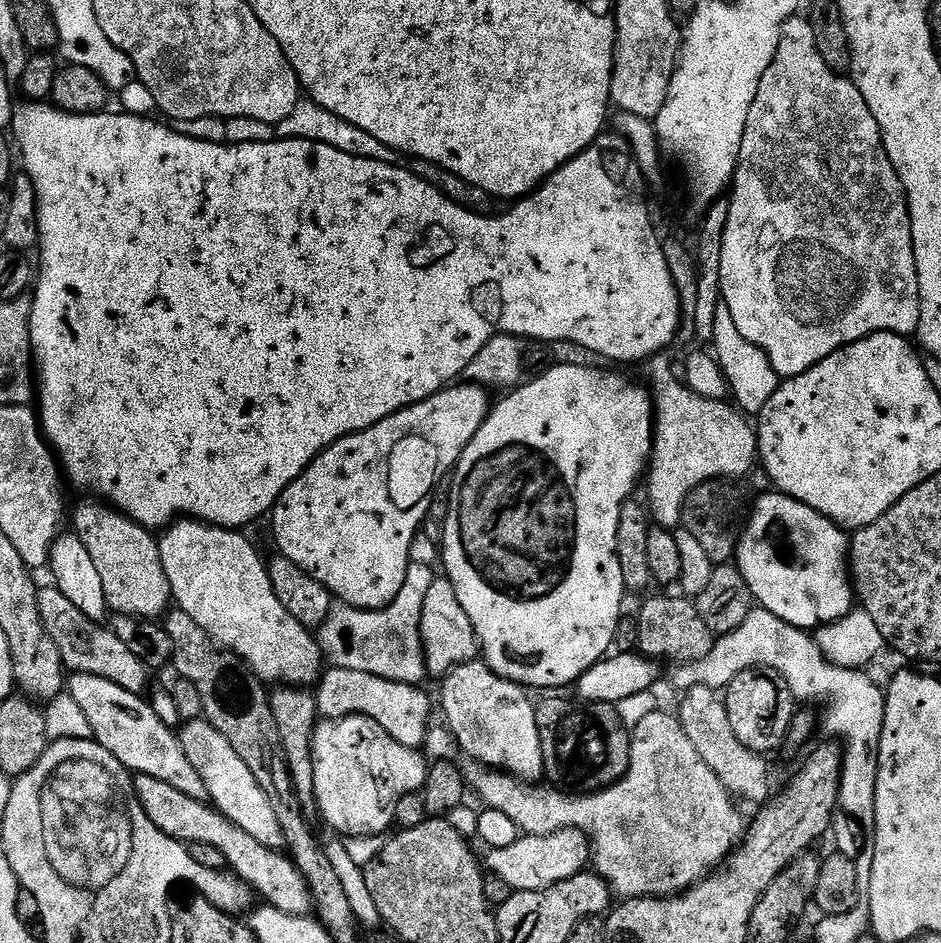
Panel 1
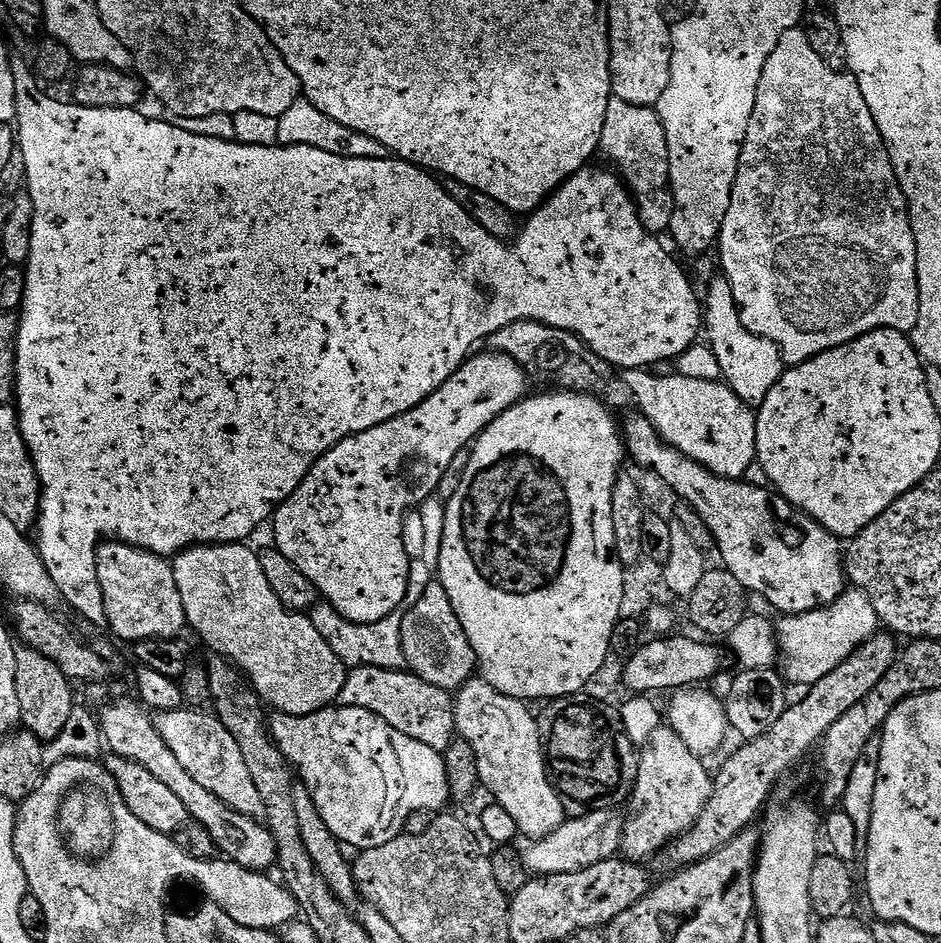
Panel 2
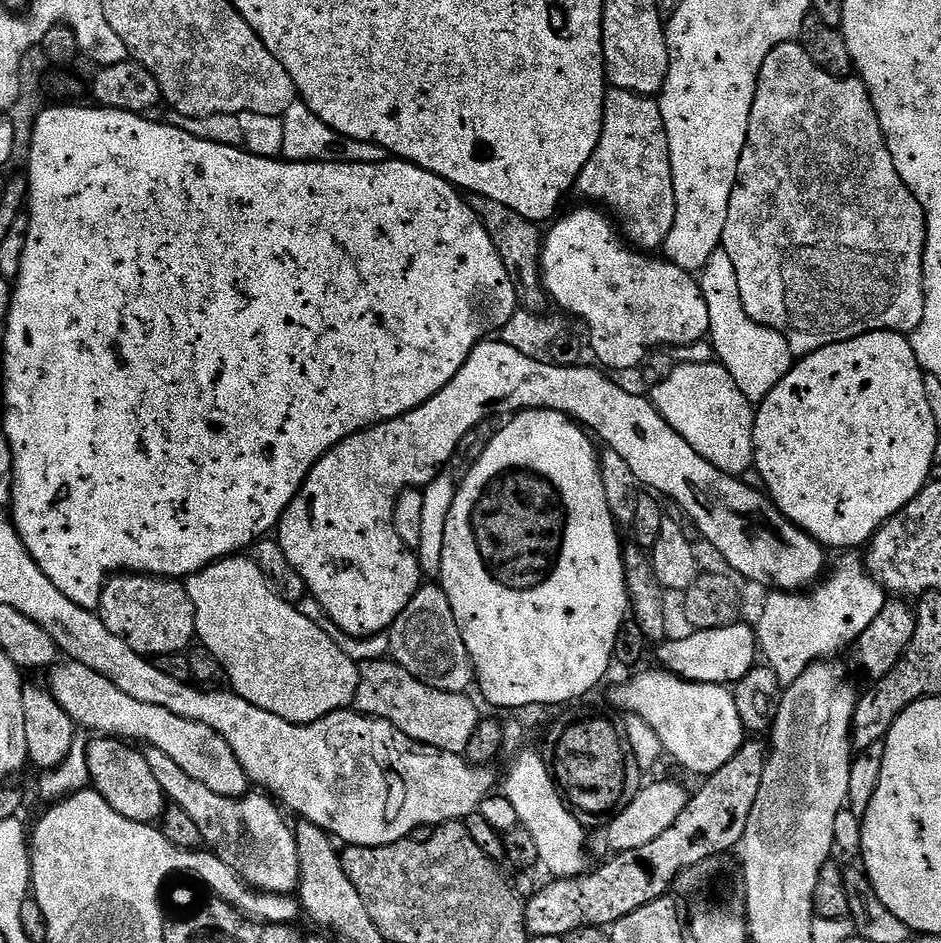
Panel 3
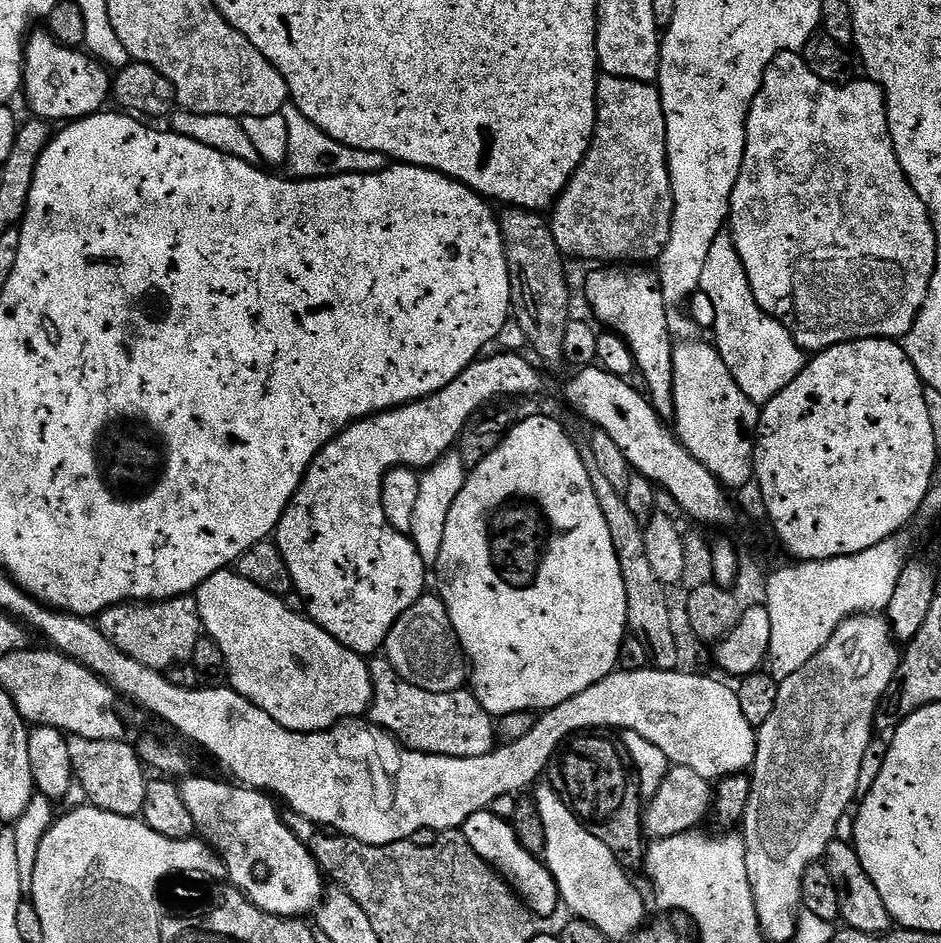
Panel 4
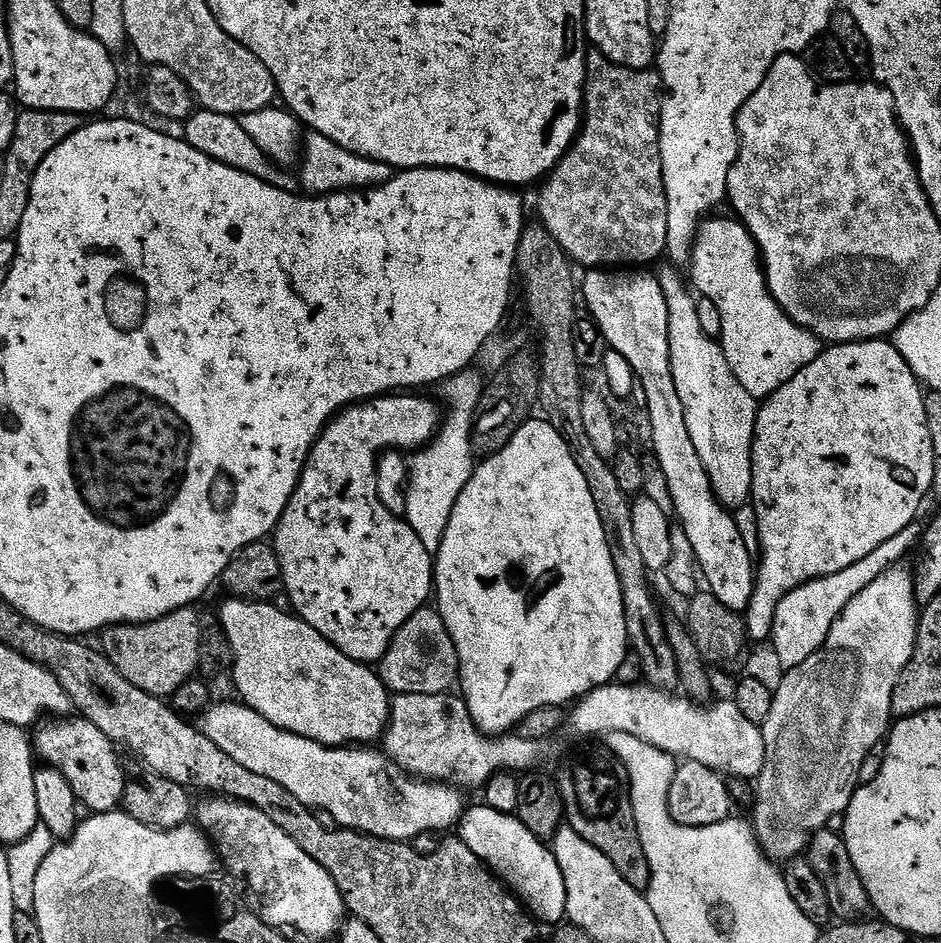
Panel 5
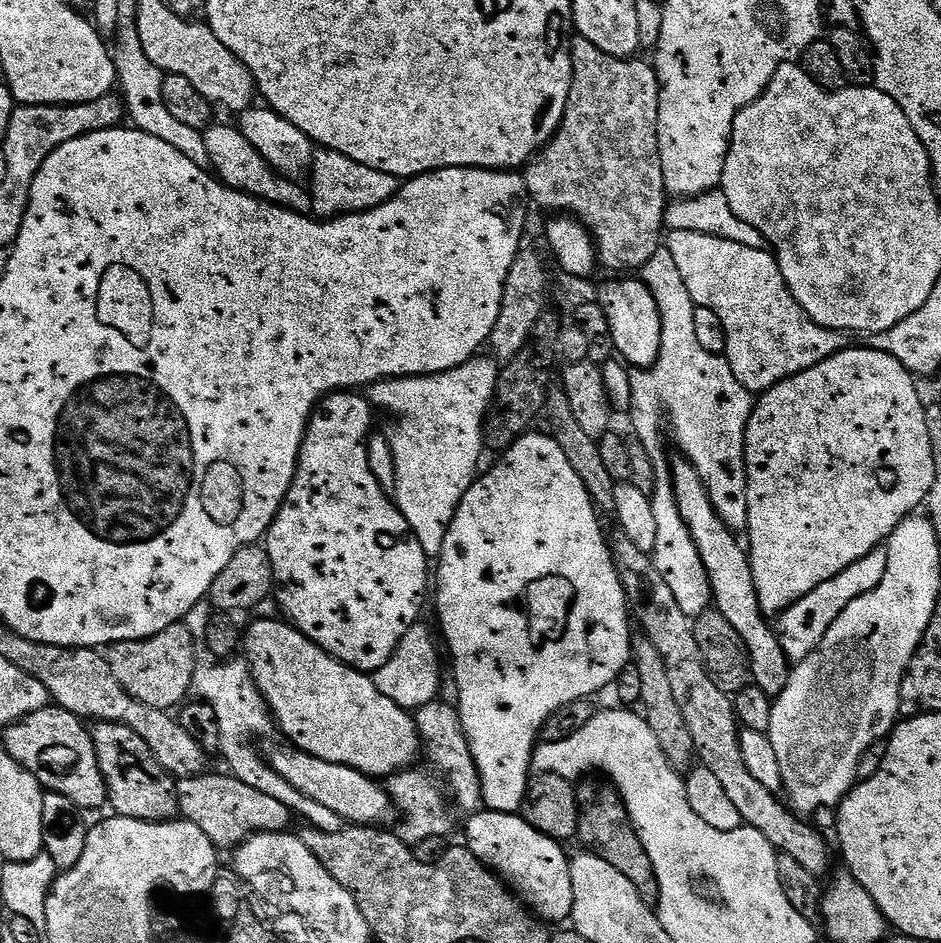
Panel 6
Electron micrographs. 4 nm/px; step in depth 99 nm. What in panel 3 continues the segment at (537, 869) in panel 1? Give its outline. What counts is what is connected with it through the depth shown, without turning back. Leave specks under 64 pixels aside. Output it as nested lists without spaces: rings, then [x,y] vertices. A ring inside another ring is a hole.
[[[660,780],[657,784],[645,783],[634,798],[634,802],[626,806],[626,810],[611,817],[603,826],[597,827],[600,829],[593,836],[591,833],[591,855],[608,858],[618,852],[638,850],[642,846],[647,846],[649,842],[654,842],[654,838],[660,837],[665,830],[670,830],[674,822],[678,822],[678,814],[686,810],[689,799],[689,789],[684,789],[682,785],[675,784],[672,780]]]

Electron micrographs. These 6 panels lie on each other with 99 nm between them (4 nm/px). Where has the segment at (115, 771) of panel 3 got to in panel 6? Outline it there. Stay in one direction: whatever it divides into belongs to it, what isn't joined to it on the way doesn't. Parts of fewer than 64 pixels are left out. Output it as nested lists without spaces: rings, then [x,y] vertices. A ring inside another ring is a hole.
[[[49,706],[30,714],[24,720],[9,724],[3,729],[2,736],[4,736],[2,746],[27,772],[34,774],[41,788],[62,794],[70,798],[70,802],[74,802],[85,810],[105,807],[108,804],[108,786],[98,764],[98,754],[94,748],[92,734],[89,725],[81,717],[59,706]]]

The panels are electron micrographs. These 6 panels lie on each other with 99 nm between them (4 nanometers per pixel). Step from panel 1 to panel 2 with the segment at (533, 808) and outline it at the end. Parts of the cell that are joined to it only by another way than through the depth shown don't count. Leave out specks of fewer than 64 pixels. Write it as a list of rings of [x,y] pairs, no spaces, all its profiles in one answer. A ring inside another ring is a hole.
[[[662,726],[650,742],[643,745],[640,752],[640,765],[636,788],[630,797],[631,807],[636,807],[633,814],[622,828],[622,852],[629,861],[648,862],[651,856],[680,839],[698,822],[706,802],[710,802],[712,794],[713,773],[703,759],[695,756],[678,738],[672,728]]]

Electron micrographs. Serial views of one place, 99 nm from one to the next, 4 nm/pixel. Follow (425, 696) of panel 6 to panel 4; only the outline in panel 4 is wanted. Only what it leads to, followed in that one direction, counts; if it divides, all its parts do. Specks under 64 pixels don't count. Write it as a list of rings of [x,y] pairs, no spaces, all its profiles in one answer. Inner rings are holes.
[[[439,595],[420,596],[418,602],[394,622],[383,651],[406,683],[427,692],[459,692],[469,683],[470,665],[454,630],[454,622],[450,622],[450,614]]]

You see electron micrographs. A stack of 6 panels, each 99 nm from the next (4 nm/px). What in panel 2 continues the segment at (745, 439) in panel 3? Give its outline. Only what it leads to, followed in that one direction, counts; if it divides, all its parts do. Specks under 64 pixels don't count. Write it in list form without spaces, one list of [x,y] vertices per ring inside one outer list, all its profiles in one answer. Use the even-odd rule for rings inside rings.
[[[628,370],[623,373],[624,384],[628,387],[630,395],[636,399],[635,407],[642,413],[643,416],[651,422],[658,430],[658,434],[670,446],[674,446],[682,454],[689,456],[694,462],[698,462],[704,468],[709,468],[716,476],[724,476],[727,480],[739,480],[747,477],[747,472],[754,468],[757,463],[756,458],[756,412],[749,405],[742,402],[742,398],[738,398],[738,394],[734,394],[734,390],[728,387],[727,384],[716,380],[703,380],[700,376],[655,376],[655,371],[652,370]]]

